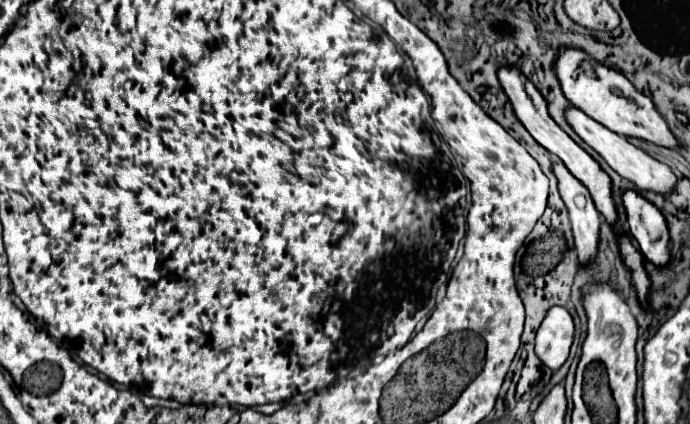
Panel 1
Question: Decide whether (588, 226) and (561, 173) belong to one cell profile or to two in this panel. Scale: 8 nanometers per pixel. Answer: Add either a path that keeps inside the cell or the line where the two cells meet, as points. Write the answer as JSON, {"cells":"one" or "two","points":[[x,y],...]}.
{"cells":"one","points":[[573,207]]}

